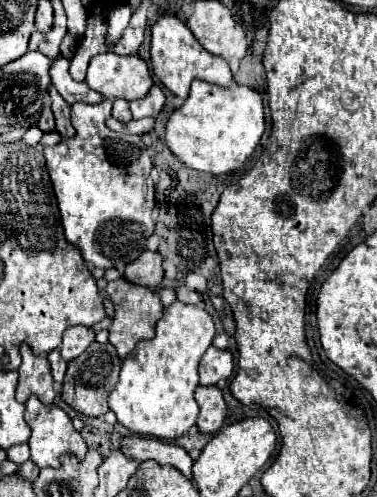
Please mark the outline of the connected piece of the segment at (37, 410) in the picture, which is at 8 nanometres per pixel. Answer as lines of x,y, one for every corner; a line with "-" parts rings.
30,396
28,402
26,402
26,422
30,424
32,428
32,436
28,440
30,444
30,460
40,466
40,468
46,468
46,466
60,466
60,456
64,452
70,452
70,454
76,454
78,458
84,458
86,452
88,452
88,446
86,446
86,440
84,436
72,426
72,420
70,416
58,408
56,404
52,406
44,406
36,396

